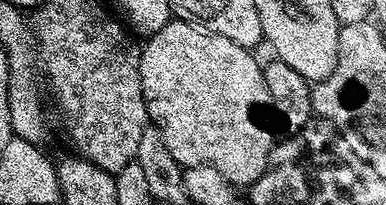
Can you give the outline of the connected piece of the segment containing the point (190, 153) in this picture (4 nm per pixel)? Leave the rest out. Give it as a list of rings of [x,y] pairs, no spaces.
[[[172,18],[161,30],[157,30],[146,41],[147,45],[142,45],[139,54],[139,73],[141,74],[141,86],[143,87],[143,97],[147,103],[147,114],[150,123],[159,129],[160,138],[164,140],[165,146],[168,147],[170,154],[177,160],[179,165],[192,168],[198,164],[208,164],[217,170],[221,170],[221,174],[225,174],[225,178],[229,178],[229,182],[236,186],[250,186],[255,183],[258,176],[267,169],[267,159],[271,157],[273,147],[273,139],[271,140],[272,129],[266,124],[263,125],[263,114],[265,118],[265,109],[268,107],[267,90],[265,86],[265,78],[263,77],[264,69],[261,64],[251,57],[252,53],[246,48],[237,46],[233,42],[229,42],[229,38],[218,36],[215,32],[208,32],[194,24],[187,24],[183,20]]]

